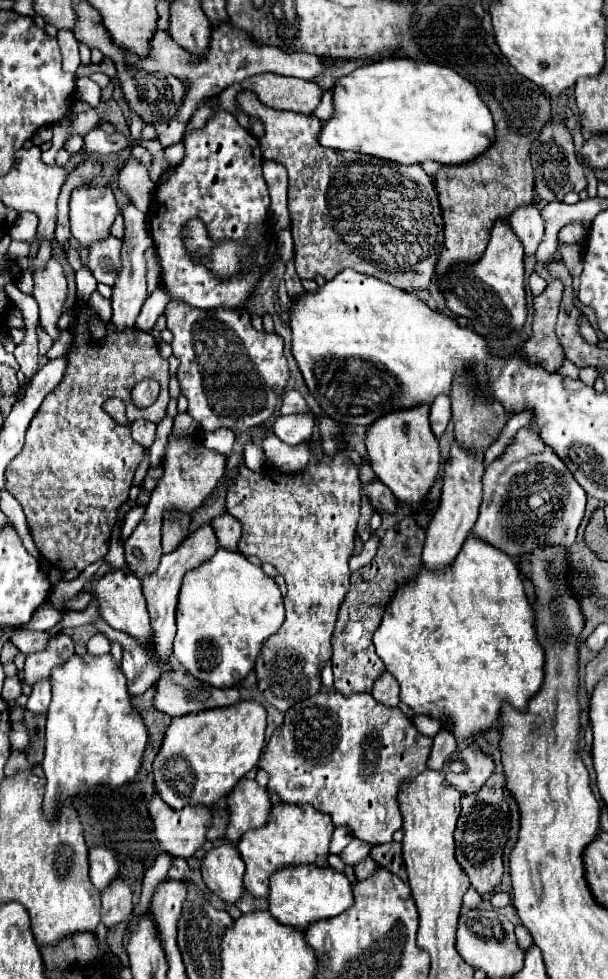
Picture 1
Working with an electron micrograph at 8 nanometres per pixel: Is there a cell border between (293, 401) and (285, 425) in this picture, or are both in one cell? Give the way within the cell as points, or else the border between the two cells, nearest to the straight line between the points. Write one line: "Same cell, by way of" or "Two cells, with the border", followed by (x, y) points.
Two cells, with the border (281, 414), (313, 415)

